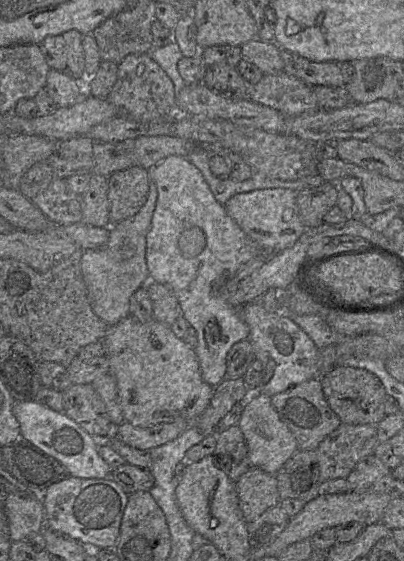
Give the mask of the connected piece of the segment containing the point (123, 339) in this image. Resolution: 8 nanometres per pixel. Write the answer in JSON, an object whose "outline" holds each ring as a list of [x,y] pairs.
{"outline":[[[129,315],[108,326],[102,342],[108,352],[110,373],[116,379],[119,403],[126,422],[141,428],[161,423],[194,422],[209,405],[214,387],[203,380],[195,349],[177,338],[168,325],[155,319],[142,323]]]}

